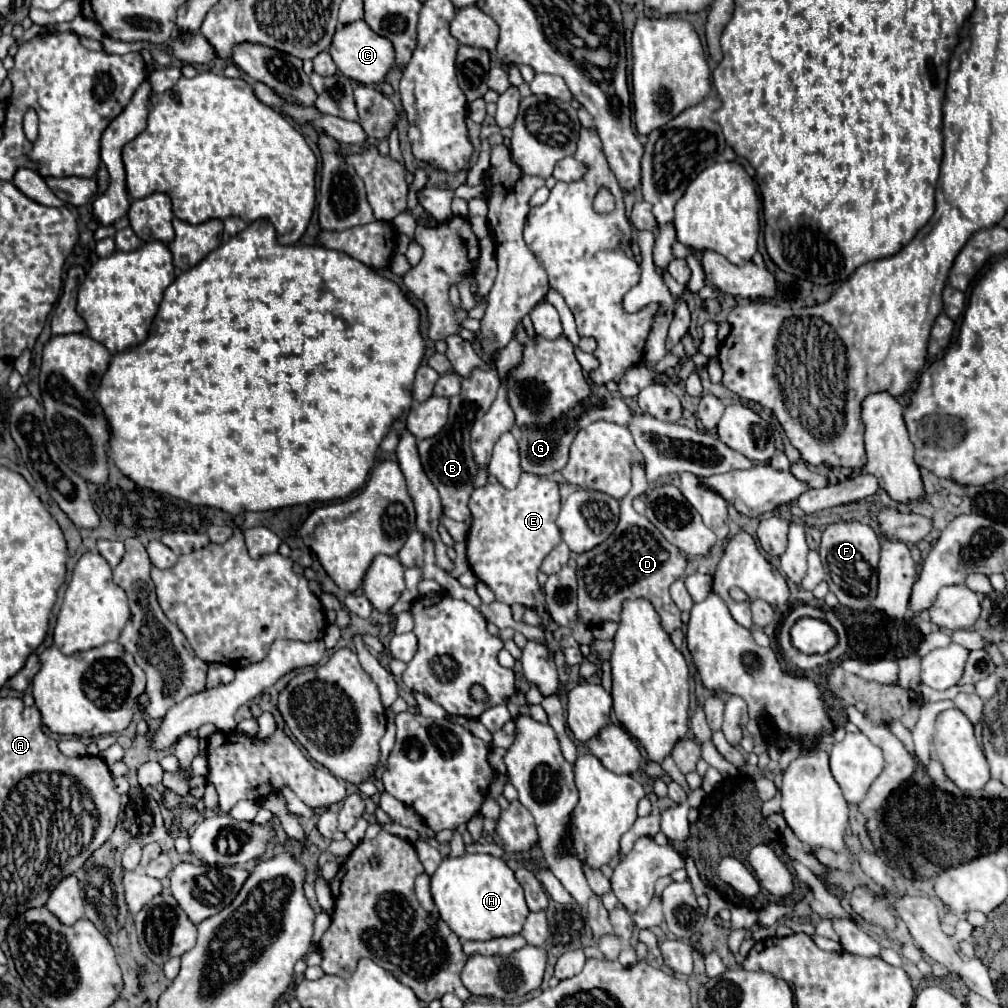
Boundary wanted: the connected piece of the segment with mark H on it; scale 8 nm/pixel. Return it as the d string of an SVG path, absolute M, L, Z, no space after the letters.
M466 853L456 859L446 857L432 875L430 887L440 919L446 921L462 941L488 941L518 935L530 913L514 871L500 857L484 853Z

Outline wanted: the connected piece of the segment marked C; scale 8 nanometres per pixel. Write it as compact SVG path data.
M356 21L352 25L346 25L344 29L338 29L332 45L328 49L328 53L332 55L334 63L338 65L338 69L342 71L342 75L346 75L352 81L358 81L362 85L376 85L380 83L388 71L394 65L394 47L386 37L380 37L378 33L374 33L366 21Z

